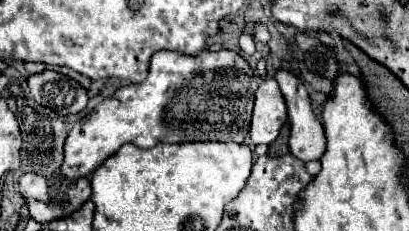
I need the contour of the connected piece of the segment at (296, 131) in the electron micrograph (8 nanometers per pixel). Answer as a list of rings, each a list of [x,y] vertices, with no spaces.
[[[285,68],[275,70],[275,80],[279,82],[287,108],[289,108],[291,154],[303,162],[319,160],[319,156],[323,156],[323,148],[325,148],[323,124],[315,118],[315,114],[311,110],[311,100],[309,100],[309,94],[307,94],[303,82]]]

